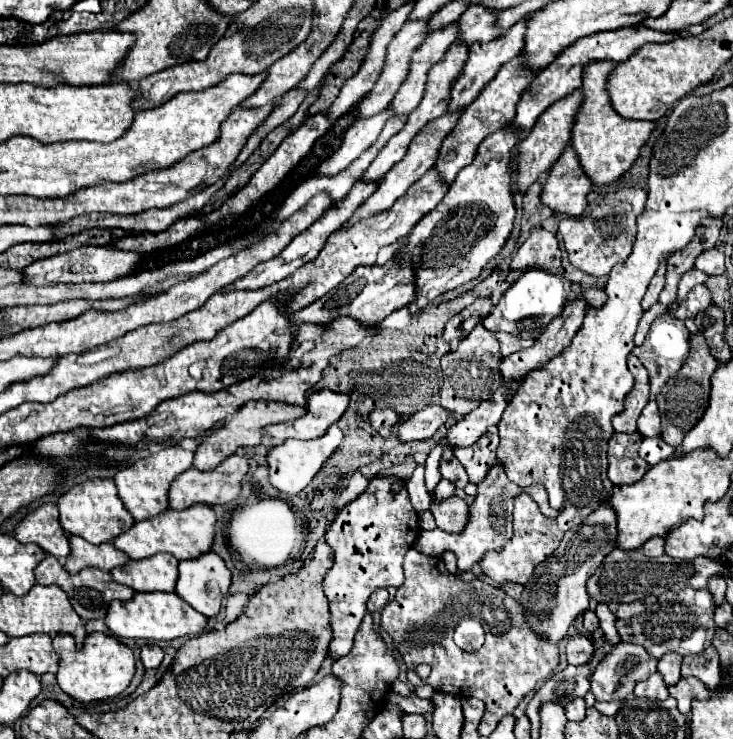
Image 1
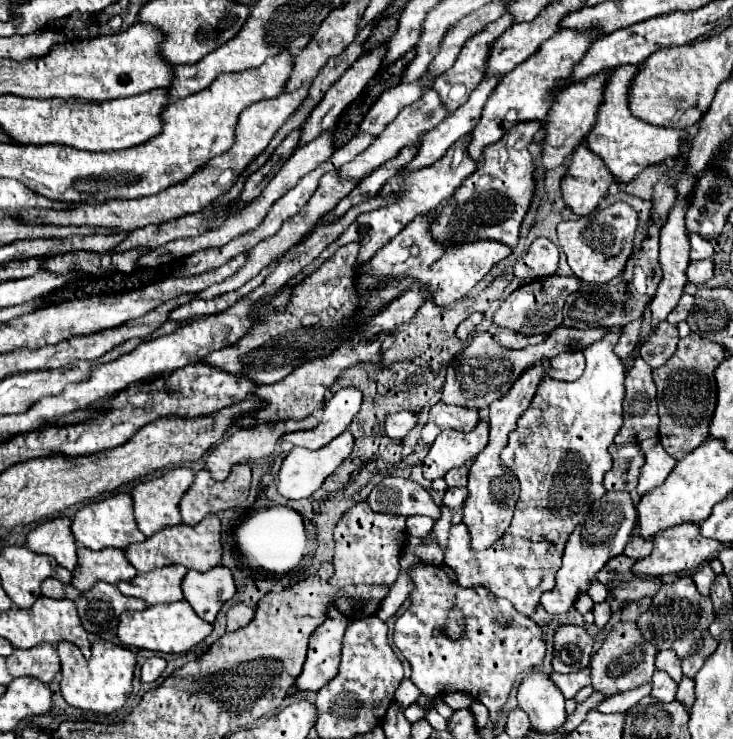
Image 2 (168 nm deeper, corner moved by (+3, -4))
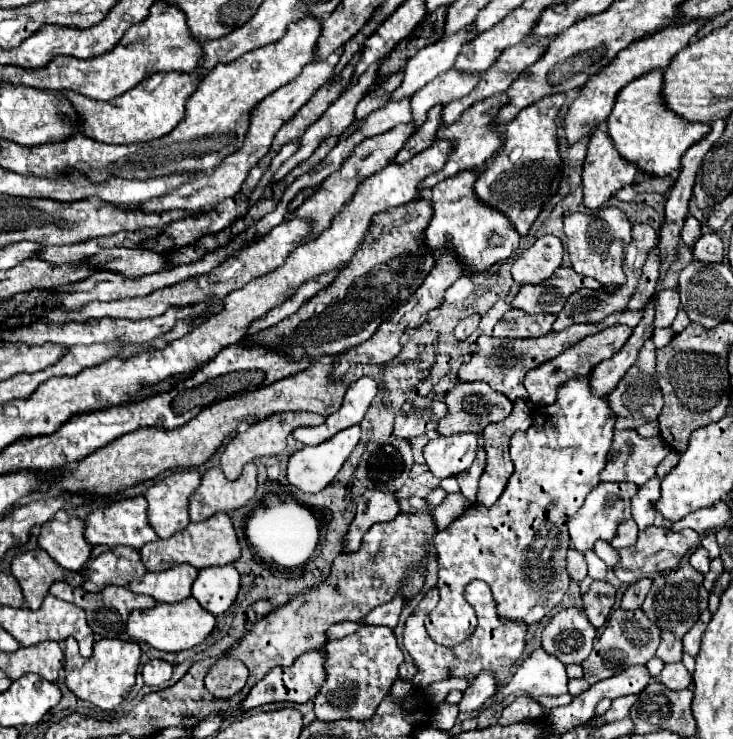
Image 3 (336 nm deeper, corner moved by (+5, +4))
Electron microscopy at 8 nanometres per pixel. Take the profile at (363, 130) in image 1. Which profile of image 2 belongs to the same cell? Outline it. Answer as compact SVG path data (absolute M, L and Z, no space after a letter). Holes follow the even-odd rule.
M414 80L414 84L398 84L386 90L366 112L360 130L378 136L400 114L402 108L416 102L422 94L422 80Z

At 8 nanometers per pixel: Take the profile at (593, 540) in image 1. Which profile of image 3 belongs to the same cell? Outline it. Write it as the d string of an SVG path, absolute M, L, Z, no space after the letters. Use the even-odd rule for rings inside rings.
M600 482L586 498L584 506L578 510L578 514L568 522L570 526L570 542L572 548L580 554L586 554L590 550L594 550L594 544L598 540L610 542L616 536L618 524L630 518L630 498L636 494L638 486L636 484L628 484L628 482Z

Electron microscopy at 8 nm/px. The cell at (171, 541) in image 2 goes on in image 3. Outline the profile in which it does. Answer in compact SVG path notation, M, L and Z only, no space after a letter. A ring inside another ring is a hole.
M216 512L214 516L210 516L204 522L190 522L184 530L172 534L166 540L156 540L156 542L148 542L140 548L140 556L144 566L150 572L162 572L168 568L174 568L176 564L192 564L194 568L208 568L208 566L224 566L224 564L232 564L234 560L240 558L240 544L236 538L236 532L232 528L230 516L224 512Z

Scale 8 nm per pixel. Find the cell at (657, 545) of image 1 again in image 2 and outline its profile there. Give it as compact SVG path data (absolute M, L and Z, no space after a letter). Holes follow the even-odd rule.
M632 534L630 542L624 548L624 556L632 558L632 560L640 560L640 558L646 558L650 554L650 550L652 550L652 542L650 540L642 540L642 536Z

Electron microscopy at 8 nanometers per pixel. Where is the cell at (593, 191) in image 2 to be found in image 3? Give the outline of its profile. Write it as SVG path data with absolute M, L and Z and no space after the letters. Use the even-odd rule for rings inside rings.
M604 124L596 126L596 130L592 132L590 142L588 142L588 152L586 152L584 170L582 170L584 206L590 210L600 208L624 184L634 184L638 174L640 174L640 170L634 164L628 164L624 158L620 158L618 152L612 148L612 140L608 140L608 132L604 132Z

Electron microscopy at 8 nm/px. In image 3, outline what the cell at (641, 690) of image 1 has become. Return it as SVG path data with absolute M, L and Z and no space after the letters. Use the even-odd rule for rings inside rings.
M682 662L666 664L660 672L660 682L670 690L684 690L690 686L690 674L686 672Z

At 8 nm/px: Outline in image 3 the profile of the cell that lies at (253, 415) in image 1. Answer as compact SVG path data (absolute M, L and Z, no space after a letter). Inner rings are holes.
M282 412L282 414L272 414L266 420L254 422L248 430L230 438L228 444L224 446L224 452L220 456L220 466L222 466L224 476L228 480L236 480L246 462L252 462L258 456L280 454L286 448L286 438L292 434L294 428L298 428L298 426L320 426L322 422L324 422L324 416L312 414L312 412Z

